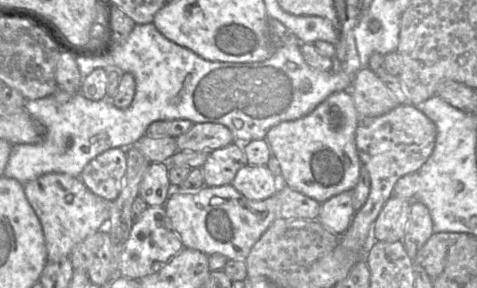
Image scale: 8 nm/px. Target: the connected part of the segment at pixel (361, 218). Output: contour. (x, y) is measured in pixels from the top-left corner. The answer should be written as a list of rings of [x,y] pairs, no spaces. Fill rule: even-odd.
[[[398,104],[378,117],[360,117],[355,144],[361,163],[370,175],[370,192],[365,204],[355,212],[340,244],[350,250],[366,250],[370,244],[374,221],[386,201],[393,195],[395,183],[402,176],[417,172],[433,152],[437,129],[415,105]]]

